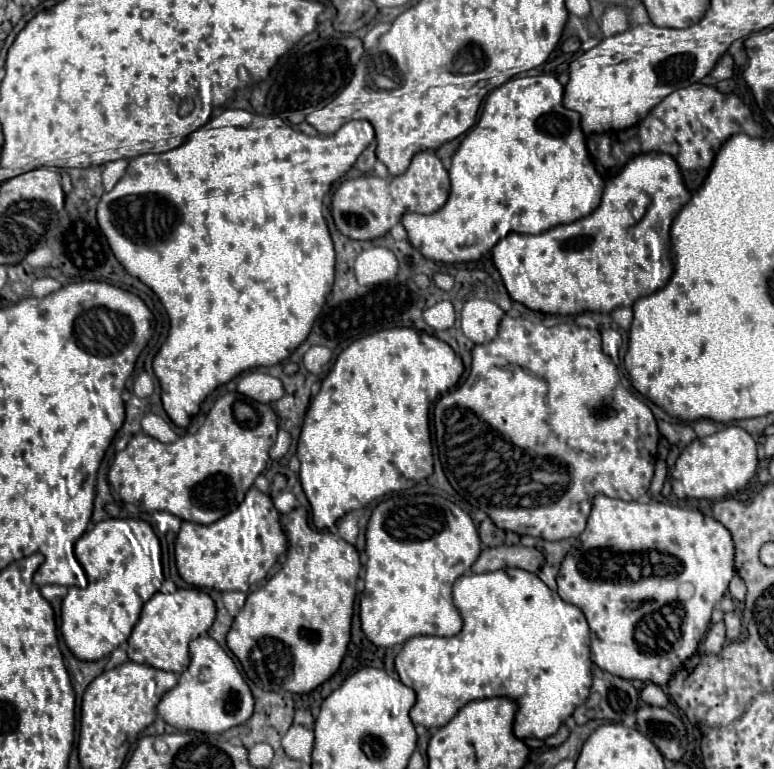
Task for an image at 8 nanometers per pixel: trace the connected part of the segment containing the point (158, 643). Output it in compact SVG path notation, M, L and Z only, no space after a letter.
M180 588L174 594L156 592L142 608L140 620L128 638L128 658L138 664L168 670L180 674L190 664L188 644L190 640L204 634L216 618L214 600L198 588Z

